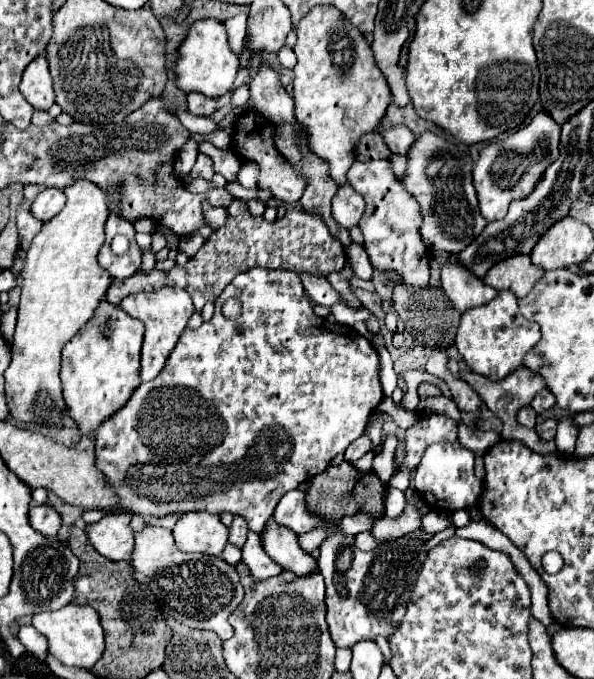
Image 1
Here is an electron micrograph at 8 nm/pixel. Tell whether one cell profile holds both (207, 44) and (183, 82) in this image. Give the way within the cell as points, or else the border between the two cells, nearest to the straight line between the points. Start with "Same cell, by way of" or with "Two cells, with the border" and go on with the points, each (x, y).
Same cell, by way of (199, 70)

